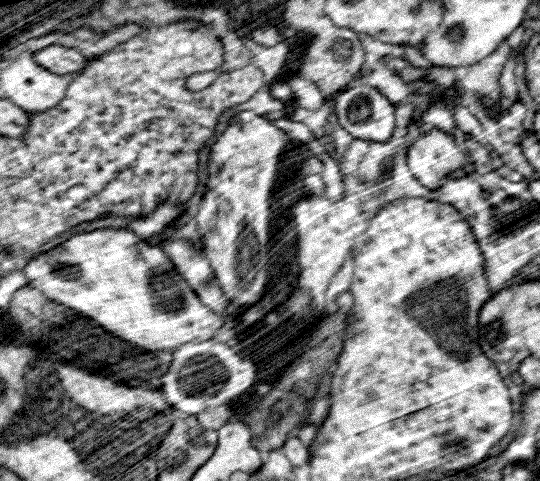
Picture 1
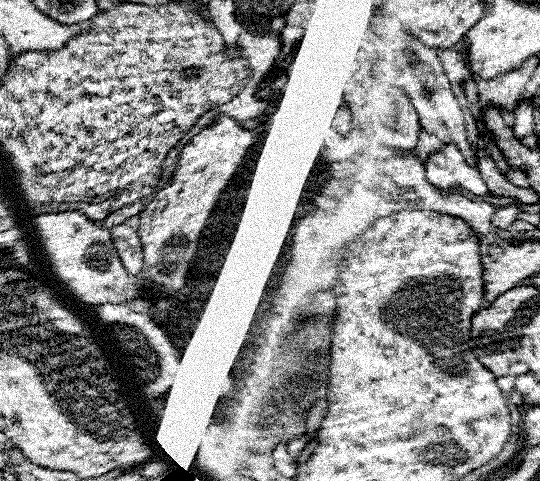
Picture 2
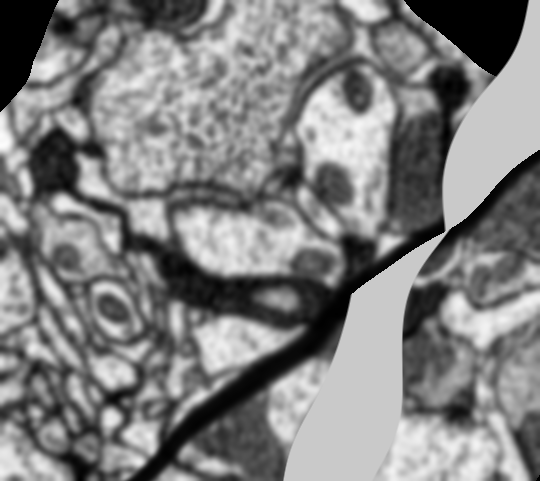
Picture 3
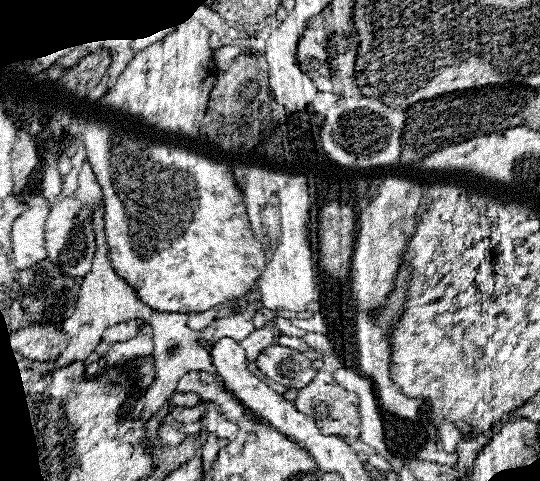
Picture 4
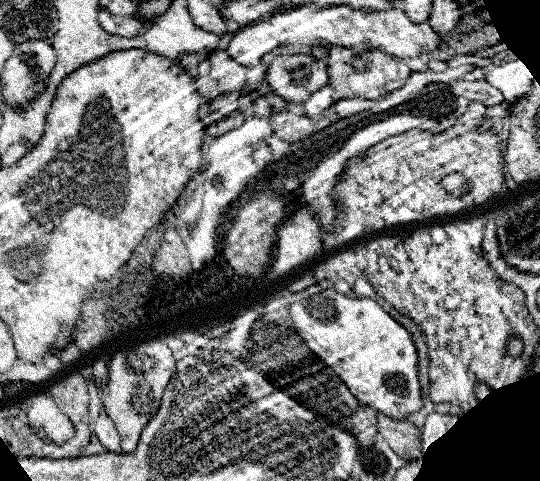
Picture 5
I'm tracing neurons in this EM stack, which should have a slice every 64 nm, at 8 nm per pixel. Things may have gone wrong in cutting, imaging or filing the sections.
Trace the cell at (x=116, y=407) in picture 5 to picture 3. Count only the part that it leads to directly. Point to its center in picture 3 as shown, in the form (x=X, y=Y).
(x=490, y=276)

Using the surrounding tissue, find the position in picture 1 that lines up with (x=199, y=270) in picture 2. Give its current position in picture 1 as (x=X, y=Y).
(x=277, y=275)

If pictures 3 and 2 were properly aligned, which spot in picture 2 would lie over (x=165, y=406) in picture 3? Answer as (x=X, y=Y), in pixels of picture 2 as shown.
(x=440, y=205)

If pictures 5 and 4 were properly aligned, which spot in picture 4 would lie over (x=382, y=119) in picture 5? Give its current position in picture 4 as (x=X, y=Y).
(x=372, y=385)

